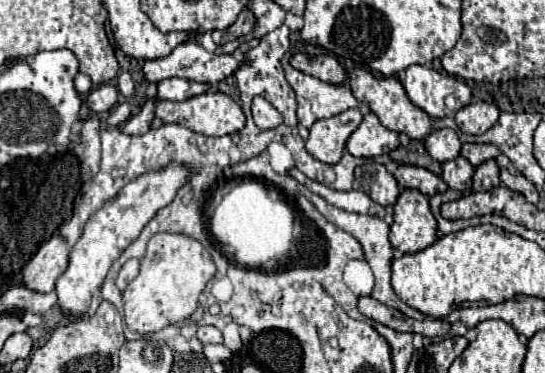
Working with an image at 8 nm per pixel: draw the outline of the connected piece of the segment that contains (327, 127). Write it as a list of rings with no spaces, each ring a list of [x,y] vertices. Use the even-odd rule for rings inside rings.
[[[358,108],[340,112],[338,116],[326,120],[316,120],[310,128],[306,150],[326,164],[336,164],[344,154],[348,136],[354,132],[354,128],[358,128],[360,122],[362,114]]]

